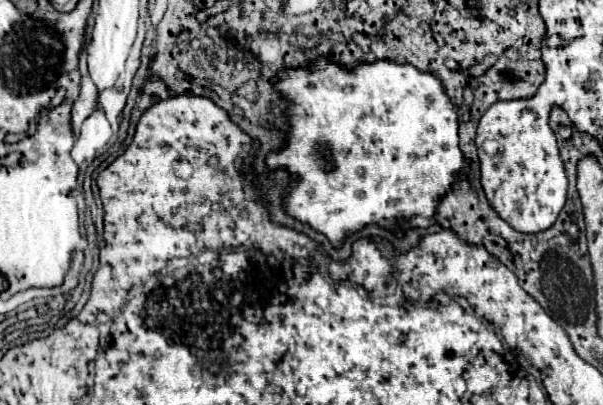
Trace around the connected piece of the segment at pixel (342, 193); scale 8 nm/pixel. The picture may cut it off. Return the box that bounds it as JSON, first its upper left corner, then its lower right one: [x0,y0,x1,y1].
[265,56,469,248]

